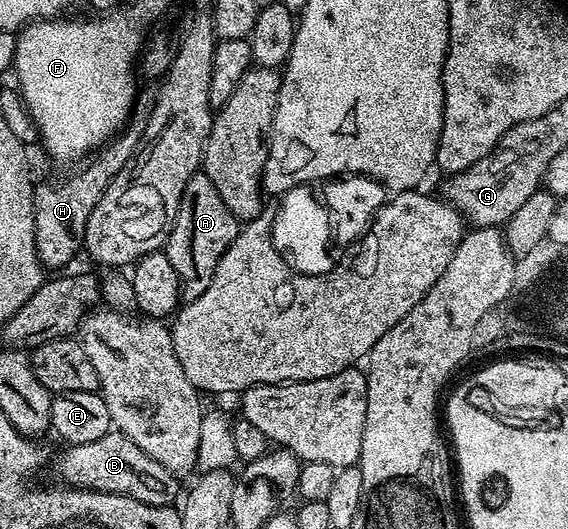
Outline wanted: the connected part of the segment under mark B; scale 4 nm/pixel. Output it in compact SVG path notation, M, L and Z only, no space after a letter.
M116 429L110 430L109 434L97 441L69 445L64 450L66 451L58 457L57 464L53 467L62 484L84 487L86 491L106 491L109 495L126 495L135 501L143 501L156 507L168 507L178 502L178 476L163 469L163 465L159 465L155 457L147 457L147 453L143 453L143 449L135 445L135 441Z

